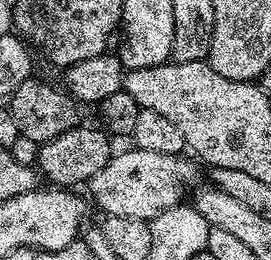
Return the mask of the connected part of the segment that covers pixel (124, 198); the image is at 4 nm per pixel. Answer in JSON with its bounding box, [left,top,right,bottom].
[88,149,198,220]

